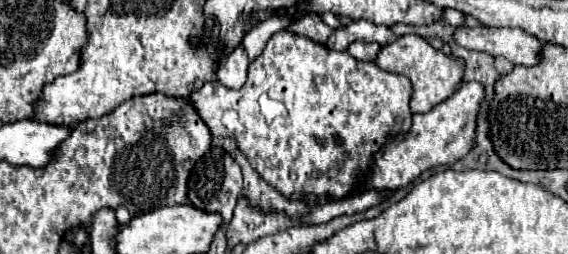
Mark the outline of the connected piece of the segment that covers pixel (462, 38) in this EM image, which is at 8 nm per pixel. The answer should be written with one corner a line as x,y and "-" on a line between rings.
464,26
456,30
454,38
460,46
466,46
468,50
480,50
492,56
504,56
512,64
534,66
536,62
542,60
542,42
526,34
522,28
490,28
490,26
466,28

